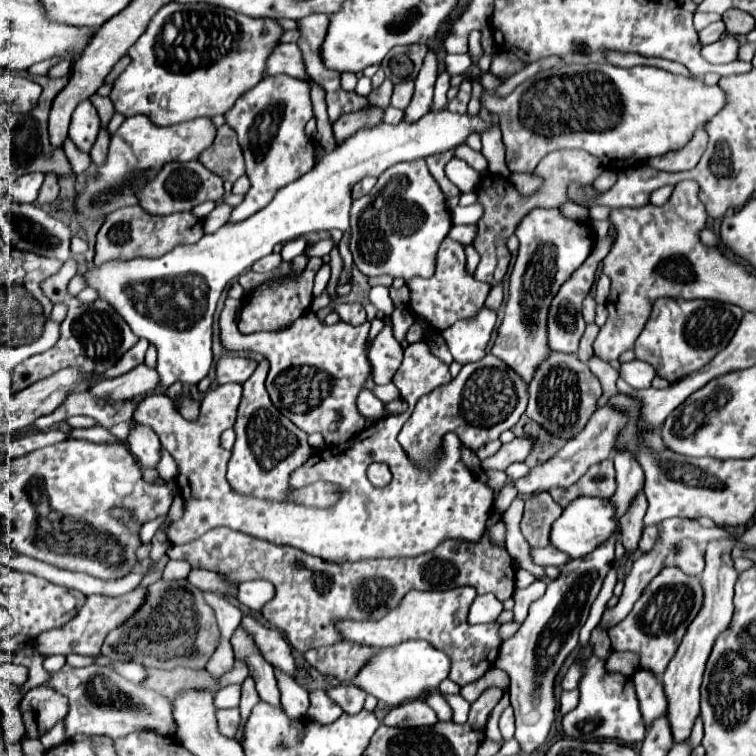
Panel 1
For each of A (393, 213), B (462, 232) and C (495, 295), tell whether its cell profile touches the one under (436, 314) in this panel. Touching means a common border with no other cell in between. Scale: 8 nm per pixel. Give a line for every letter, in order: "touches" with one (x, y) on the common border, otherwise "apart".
A: touches (434, 266)
B: touches (456, 241)
C: touches (487, 295)

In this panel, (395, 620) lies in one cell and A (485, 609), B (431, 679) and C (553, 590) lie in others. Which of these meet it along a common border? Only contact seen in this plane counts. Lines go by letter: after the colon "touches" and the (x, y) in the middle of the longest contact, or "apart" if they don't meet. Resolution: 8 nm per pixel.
A: touches (475, 623)
B: touches (424, 641)
C: touches (498, 653)

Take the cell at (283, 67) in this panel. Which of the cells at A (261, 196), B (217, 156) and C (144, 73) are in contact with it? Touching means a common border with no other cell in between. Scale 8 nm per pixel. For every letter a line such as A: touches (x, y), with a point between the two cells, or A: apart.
A: touches (288, 75)
B: apart
C: touches (268, 56)

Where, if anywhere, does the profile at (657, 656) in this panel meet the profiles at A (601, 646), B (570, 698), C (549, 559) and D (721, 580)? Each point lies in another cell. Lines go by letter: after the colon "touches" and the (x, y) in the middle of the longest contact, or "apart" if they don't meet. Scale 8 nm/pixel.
A: touches (610, 640)
B: apart
C: apart
D: touches (687, 627)

